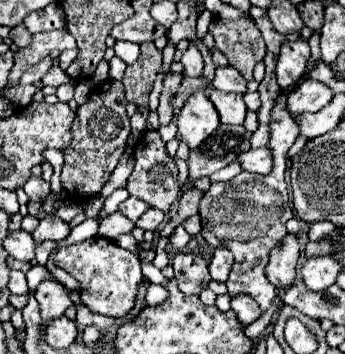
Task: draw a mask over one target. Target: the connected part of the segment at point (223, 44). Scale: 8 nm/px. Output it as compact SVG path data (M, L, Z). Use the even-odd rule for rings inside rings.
M213 18L209 30L215 46L227 56L245 80L253 78L253 68L265 58L265 40L251 20L219 20Z

